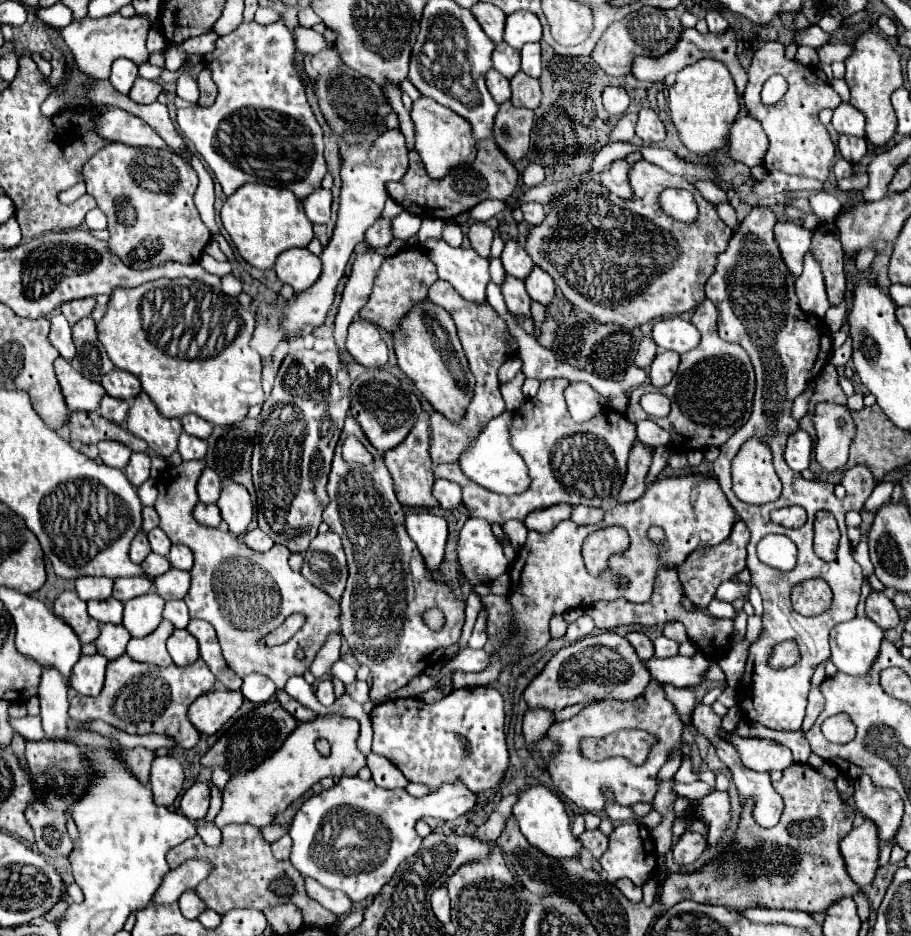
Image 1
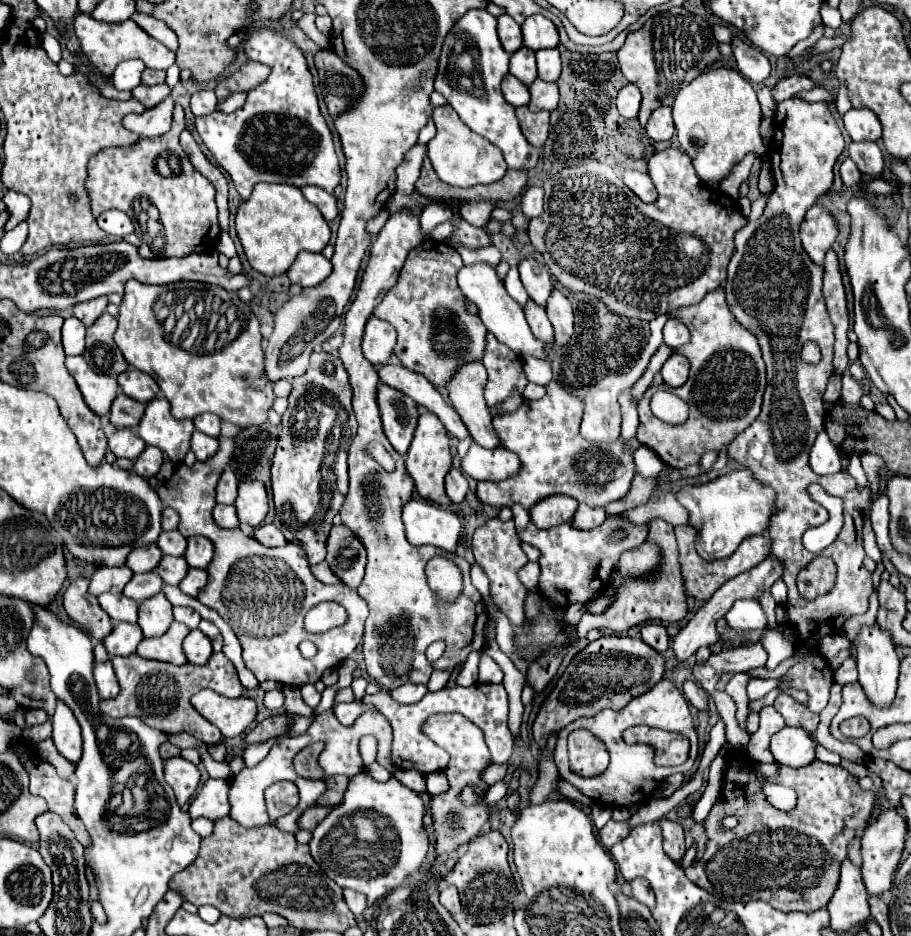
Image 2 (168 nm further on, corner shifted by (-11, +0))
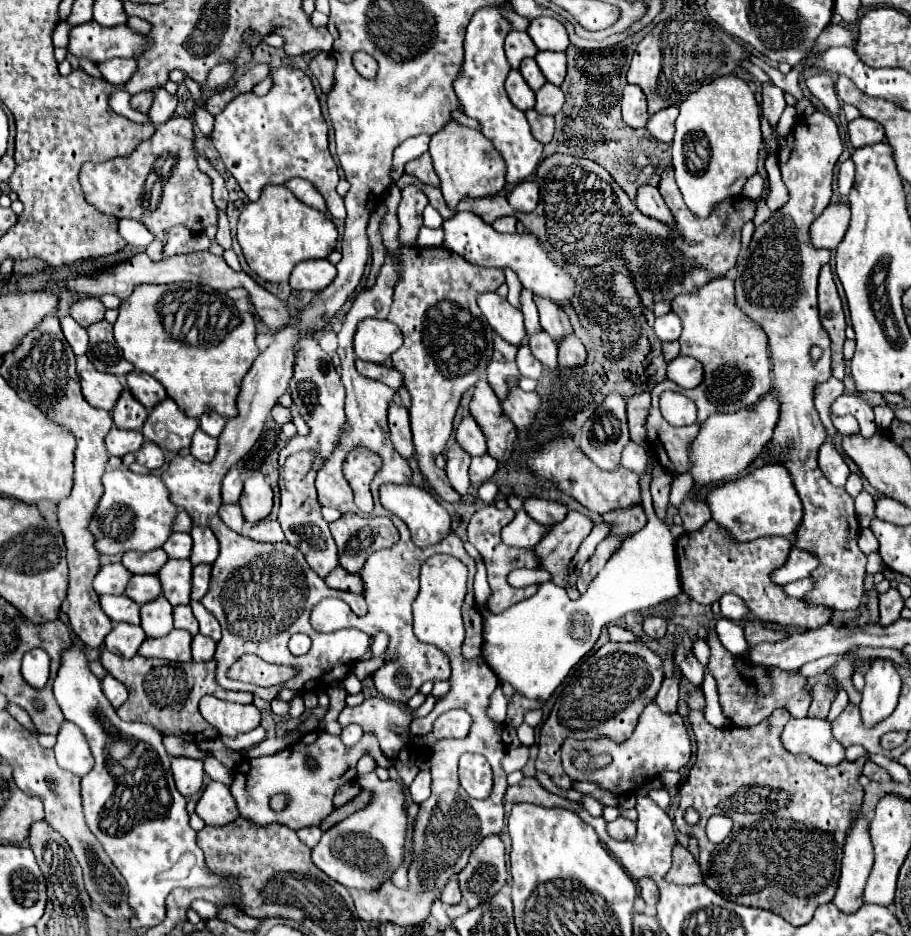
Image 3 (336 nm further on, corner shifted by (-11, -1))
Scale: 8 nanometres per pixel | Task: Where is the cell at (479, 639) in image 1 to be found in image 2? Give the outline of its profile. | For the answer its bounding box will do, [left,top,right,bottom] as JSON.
[457,651,481,687]

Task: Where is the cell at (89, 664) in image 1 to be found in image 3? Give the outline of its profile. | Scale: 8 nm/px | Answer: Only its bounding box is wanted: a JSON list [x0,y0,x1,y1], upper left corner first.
[102,675,128,709]

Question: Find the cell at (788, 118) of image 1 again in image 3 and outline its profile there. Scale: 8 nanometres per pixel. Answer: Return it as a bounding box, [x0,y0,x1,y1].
[736,111,866,609]

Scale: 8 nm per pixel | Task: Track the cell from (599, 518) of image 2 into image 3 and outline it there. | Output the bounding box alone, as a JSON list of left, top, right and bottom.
[536,511,594,587]

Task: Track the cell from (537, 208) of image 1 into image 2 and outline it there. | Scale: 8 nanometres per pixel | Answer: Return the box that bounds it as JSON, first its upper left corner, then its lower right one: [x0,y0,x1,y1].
[522,186,544,218]

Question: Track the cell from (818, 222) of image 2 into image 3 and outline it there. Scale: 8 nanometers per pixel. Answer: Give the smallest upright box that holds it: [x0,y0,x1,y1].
[812,203,850,249]

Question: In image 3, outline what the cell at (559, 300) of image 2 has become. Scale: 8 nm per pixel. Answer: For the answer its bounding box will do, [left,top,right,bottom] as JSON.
[558,335,586,369]

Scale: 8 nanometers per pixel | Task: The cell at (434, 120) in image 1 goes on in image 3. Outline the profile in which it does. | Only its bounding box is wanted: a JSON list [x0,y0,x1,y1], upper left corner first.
[430,123,504,209]

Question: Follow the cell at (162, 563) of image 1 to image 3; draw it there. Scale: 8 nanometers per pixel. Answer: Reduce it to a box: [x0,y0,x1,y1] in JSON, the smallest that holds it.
[158,559,192,607]

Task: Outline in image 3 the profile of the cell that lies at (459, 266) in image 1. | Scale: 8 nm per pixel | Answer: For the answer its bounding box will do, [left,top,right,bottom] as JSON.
[478,293,526,345]

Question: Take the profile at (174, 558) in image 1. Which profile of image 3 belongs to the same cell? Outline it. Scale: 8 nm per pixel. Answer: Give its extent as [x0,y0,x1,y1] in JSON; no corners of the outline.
[190,527,218,565]

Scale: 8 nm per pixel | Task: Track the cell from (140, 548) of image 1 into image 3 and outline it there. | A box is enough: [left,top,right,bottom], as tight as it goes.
[122,549,168,575]

